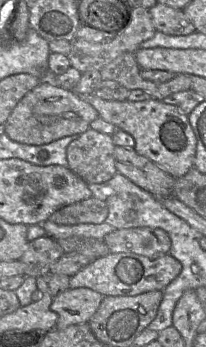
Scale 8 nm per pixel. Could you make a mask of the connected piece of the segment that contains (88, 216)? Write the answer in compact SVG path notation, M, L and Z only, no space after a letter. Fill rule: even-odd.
M90 197L66 206L53 212L48 220L58 225L101 224L108 216L105 202Z

